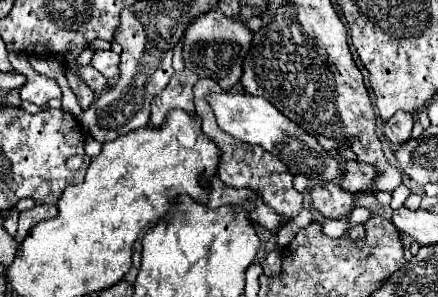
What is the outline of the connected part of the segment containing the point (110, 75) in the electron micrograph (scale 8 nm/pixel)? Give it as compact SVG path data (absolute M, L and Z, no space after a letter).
M96 50L94 58L92 58L92 66L94 66L98 72L102 72L108 80L112 80L112 82L116 82L116 76L120 76L118 64L120 64L118 54L106 52L106 50Z

